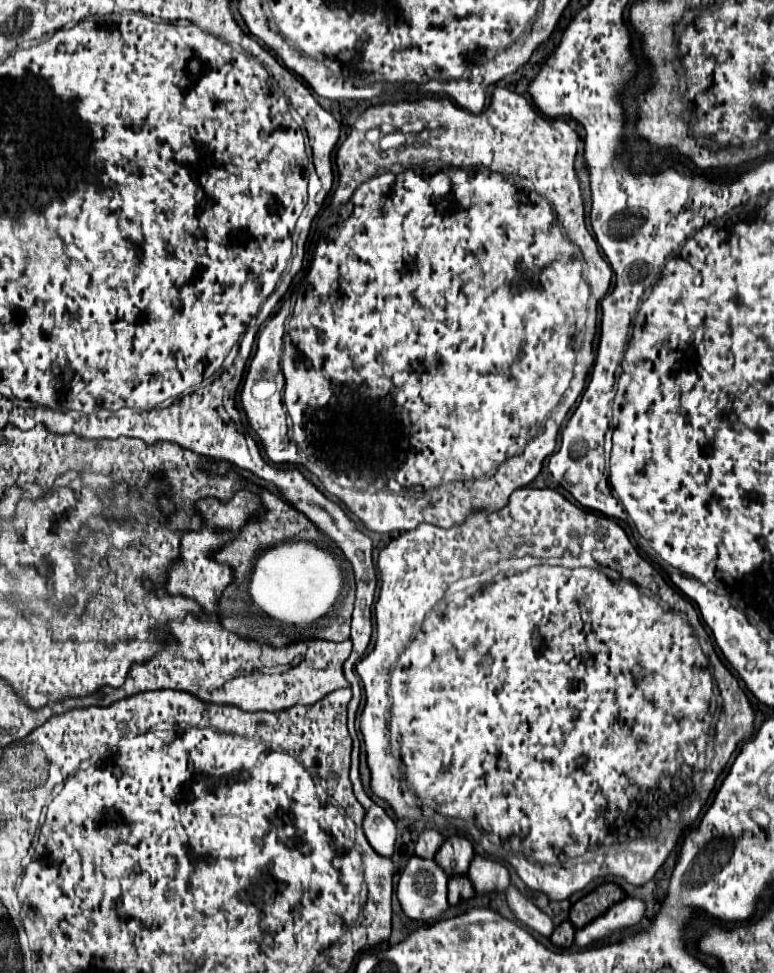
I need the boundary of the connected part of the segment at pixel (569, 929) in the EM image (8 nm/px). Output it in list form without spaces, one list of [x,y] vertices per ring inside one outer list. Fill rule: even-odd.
[[[563,921],[559,927],[555,927],[553,935],[551,935],[551,941],[557,945],[557,947],[573,947],[573,933],[575,933],[575,927],[571,921]]]

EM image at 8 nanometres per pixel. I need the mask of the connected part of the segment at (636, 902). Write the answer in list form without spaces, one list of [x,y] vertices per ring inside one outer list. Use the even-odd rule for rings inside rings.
[[[625,895],[625,899],[611,905],[603,915],[593,919],[585,927],[577,929],[575,943],[579,947],[585,947],[585,945],[589,945],[593,941],[599,941],[599,939],[607,937],[609,933],[613,933],[613,931],[617,931],[621,927],[631,927],[631,925],[641,921],[643,913],[645,913],[645,903],[641,899],[637,899],[637,897]]]

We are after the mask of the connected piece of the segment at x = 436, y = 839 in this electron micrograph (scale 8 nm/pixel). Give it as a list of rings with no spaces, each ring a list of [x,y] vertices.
[[[425,829],[415,845],[415,853],[417,855],[425,855],[425,857],[433,857],[437,847],[443,843],[443,837],[437,829]]]

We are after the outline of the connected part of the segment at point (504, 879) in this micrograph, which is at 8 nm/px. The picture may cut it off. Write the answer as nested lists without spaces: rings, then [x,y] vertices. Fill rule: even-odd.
[[[481,855],[473,857],[467,875],[469,875],[469,879],[473,879],[473,887],[481,895],[489,893],[489,891],[505,891],[509,885],[507,867],[503,863],[491,861]]]

